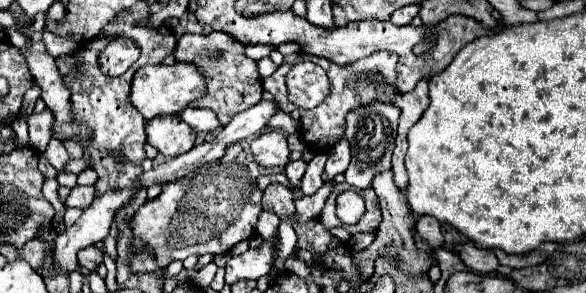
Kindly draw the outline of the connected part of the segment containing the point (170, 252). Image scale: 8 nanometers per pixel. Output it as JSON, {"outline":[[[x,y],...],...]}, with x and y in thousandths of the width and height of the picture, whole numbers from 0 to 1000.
{"outline":[[[422,481],[398,488],[384,529],[391,536],[350,556],[336,584],[326,584],[316,611],[282,625],[271,672],[237,706],[227,741],[227,795],[234,816],[227,843],[261,850],[265,884],[230,870],[224,891],[227,925],[265,925],[323,870],[391,863],[408,823],[439,802],[439,754],[449,727],[449,652],[439,638],[439,611],[452,590],[483,590],[486,577],[452,577],[439,563]]]}

